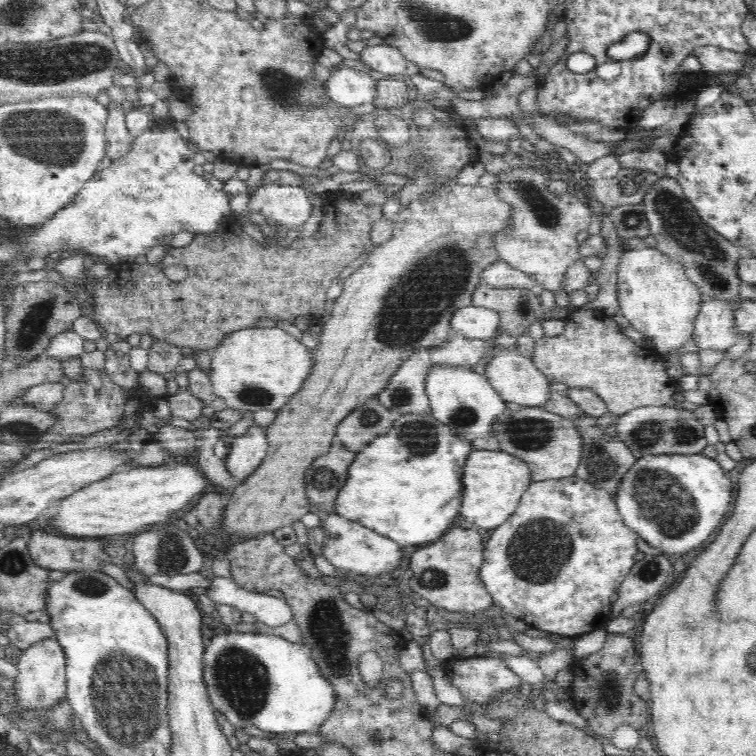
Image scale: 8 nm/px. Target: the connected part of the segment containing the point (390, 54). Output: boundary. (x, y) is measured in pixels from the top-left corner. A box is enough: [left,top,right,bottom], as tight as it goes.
[359,45,406,76]

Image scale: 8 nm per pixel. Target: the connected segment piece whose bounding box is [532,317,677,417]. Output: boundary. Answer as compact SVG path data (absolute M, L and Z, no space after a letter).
M612 317L602 318L598 322L596 330L578 328L578 324L576 324L576 330L568 328L564 334L557 337L544 336L535 342L532 361L538 370L546 375L549 382L558 381L566 383L569 387L591 388L606 403L609 412L617 417L643 406L671 404L677 382L671 376L668 366L664 366L664 362L660 358L658 358L658 364L650 364L648 360L644 360L646 356L636 356L636 354L640 354L640 348L636 348L636 344L630 338L626 338L618 332L618 325L612 320Z

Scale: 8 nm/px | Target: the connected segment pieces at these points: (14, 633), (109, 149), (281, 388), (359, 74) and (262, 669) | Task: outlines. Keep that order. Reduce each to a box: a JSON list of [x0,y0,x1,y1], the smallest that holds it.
[[6,615,55,652],[105,101,134,162],[210,327,314,413],[326,66,377,106],[203,634,335,734]]

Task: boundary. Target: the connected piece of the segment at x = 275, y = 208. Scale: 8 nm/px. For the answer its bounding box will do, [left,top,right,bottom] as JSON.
[249,181,313,232]

